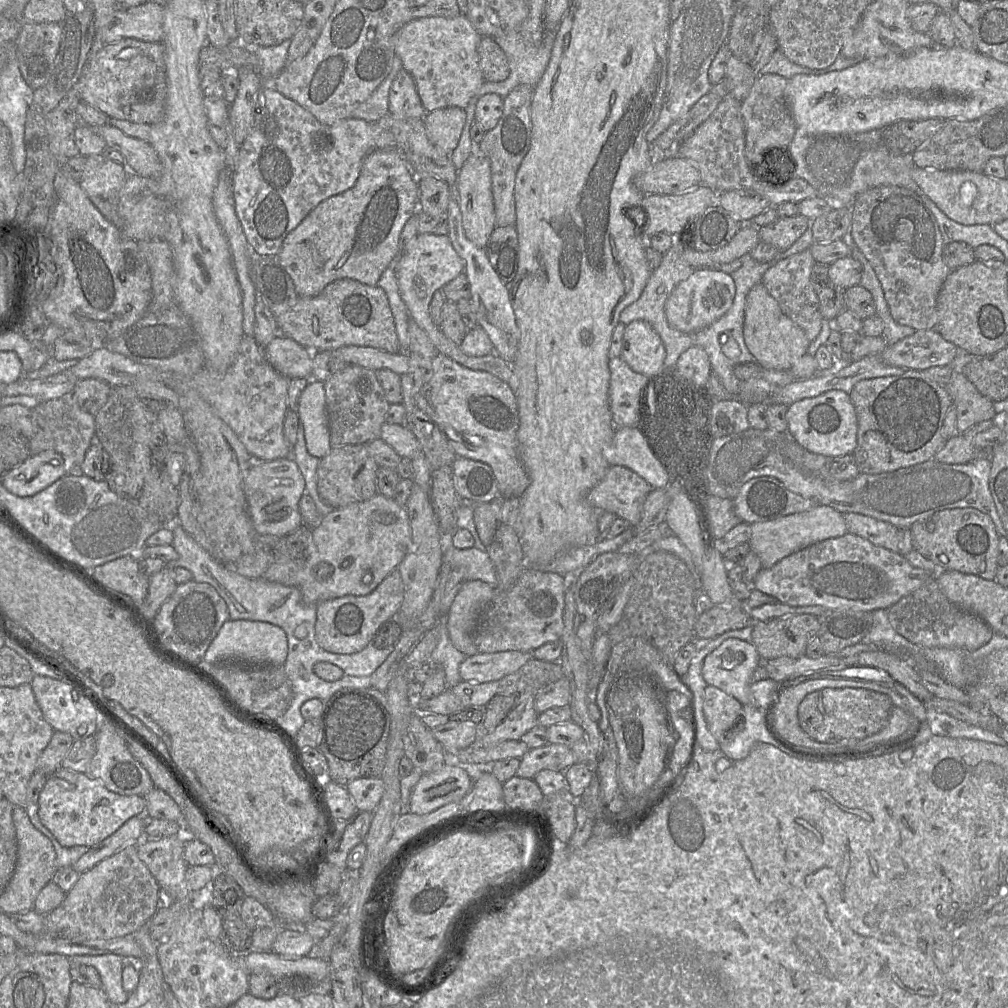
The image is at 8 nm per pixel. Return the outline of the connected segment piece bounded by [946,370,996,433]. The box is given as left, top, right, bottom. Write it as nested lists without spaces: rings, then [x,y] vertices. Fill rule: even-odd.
[[[962,370],[954,371],[946,389],[956,408],[958,433],[996,415],[993,402],[977,390]]]

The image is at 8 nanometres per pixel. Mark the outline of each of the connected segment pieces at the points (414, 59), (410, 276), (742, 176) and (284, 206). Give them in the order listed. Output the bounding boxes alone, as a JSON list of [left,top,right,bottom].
[[394,14,484,113],[395,233,518,393],[677,95,820,206],[232,85,398,256]]

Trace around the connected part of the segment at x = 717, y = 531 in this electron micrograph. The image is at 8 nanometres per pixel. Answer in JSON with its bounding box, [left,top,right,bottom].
[704,495,741,543]

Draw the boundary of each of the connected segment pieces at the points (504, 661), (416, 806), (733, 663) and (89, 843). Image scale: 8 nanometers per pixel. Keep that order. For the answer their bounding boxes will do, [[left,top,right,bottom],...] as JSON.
[[459,651,533,683],[409,764,473,814],[702,638,762,706],[39,768,146,847]]

